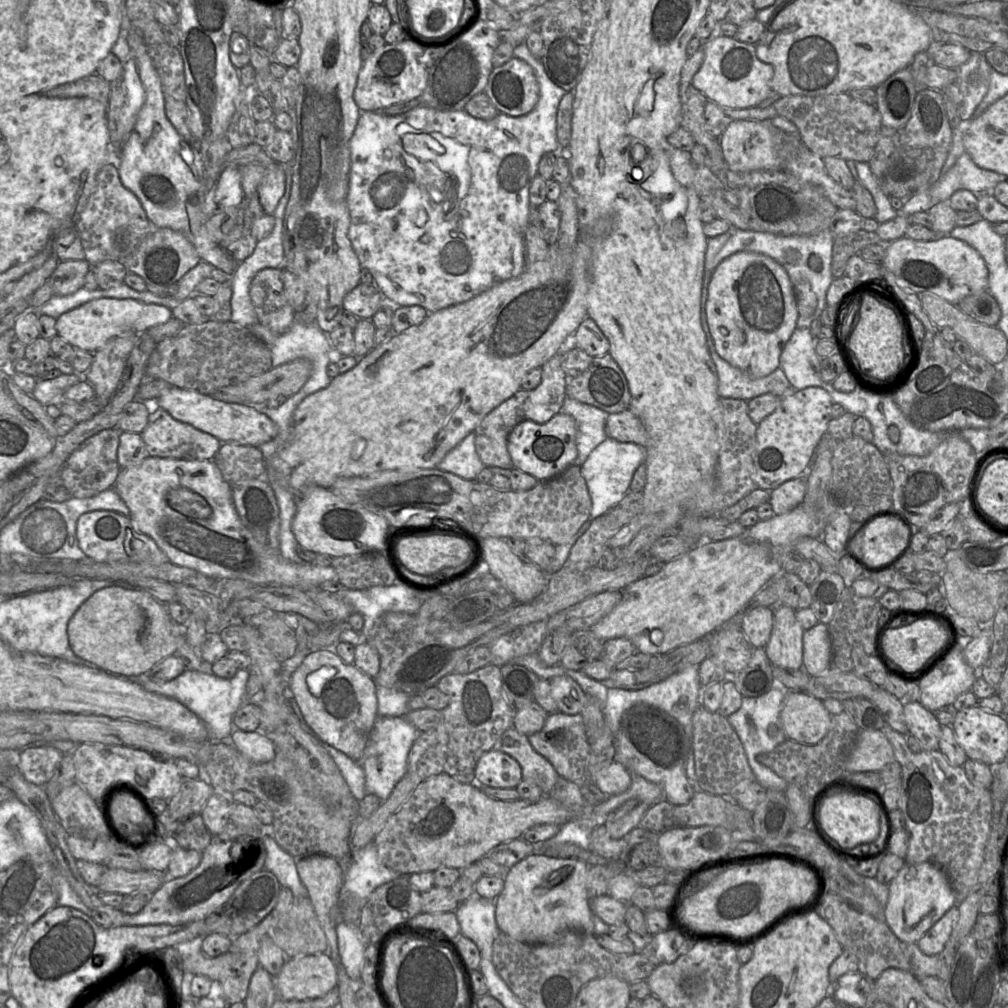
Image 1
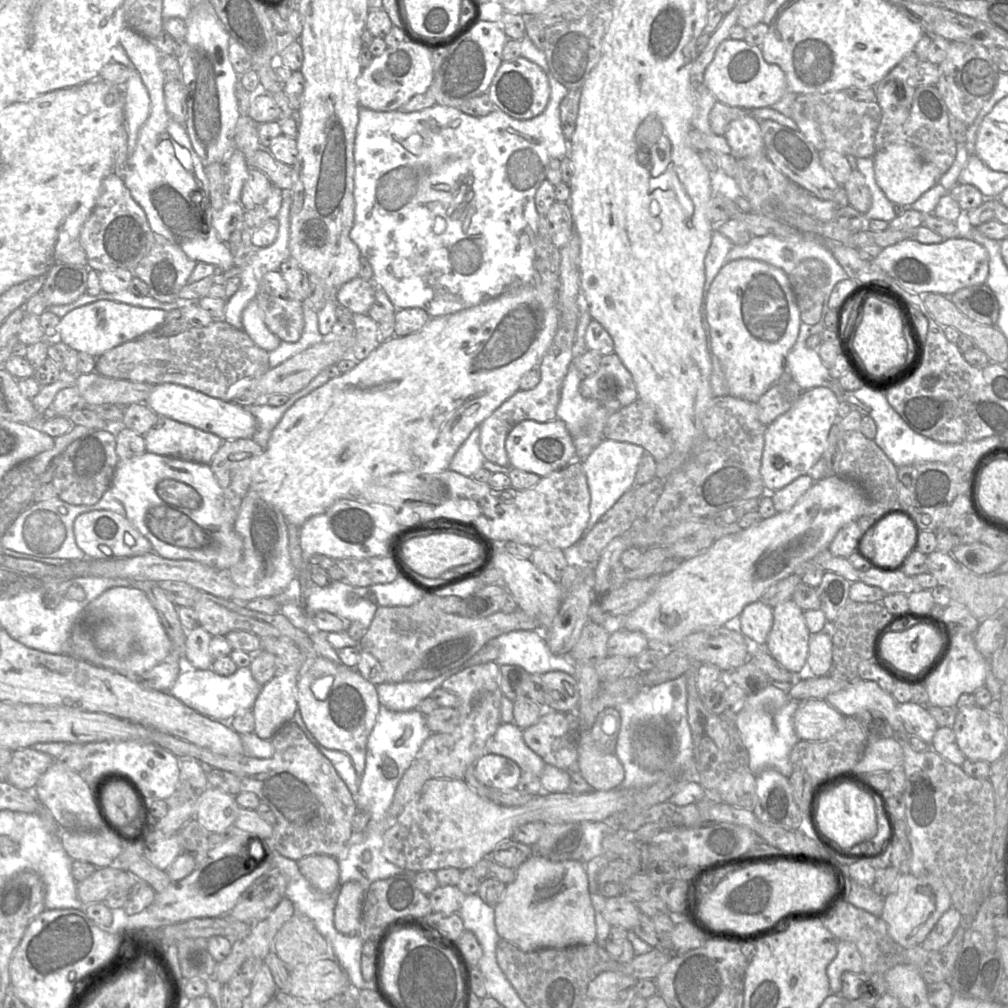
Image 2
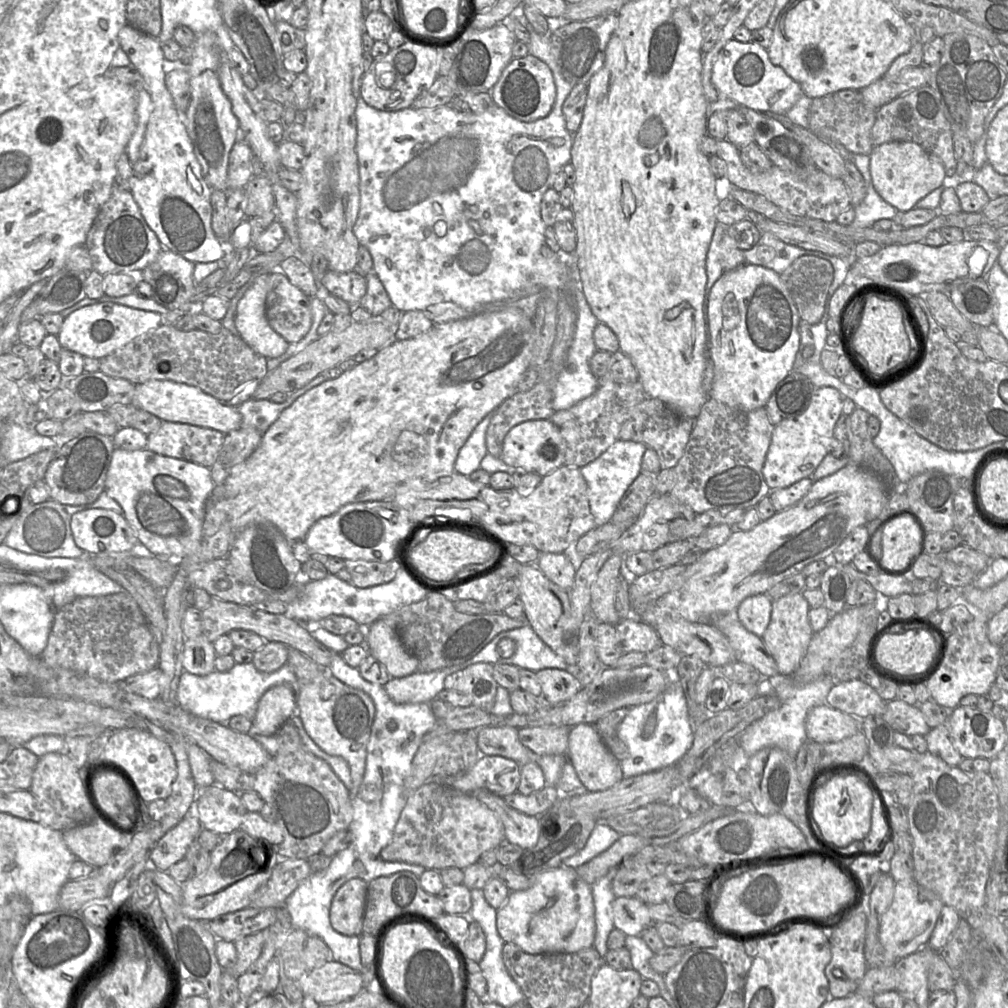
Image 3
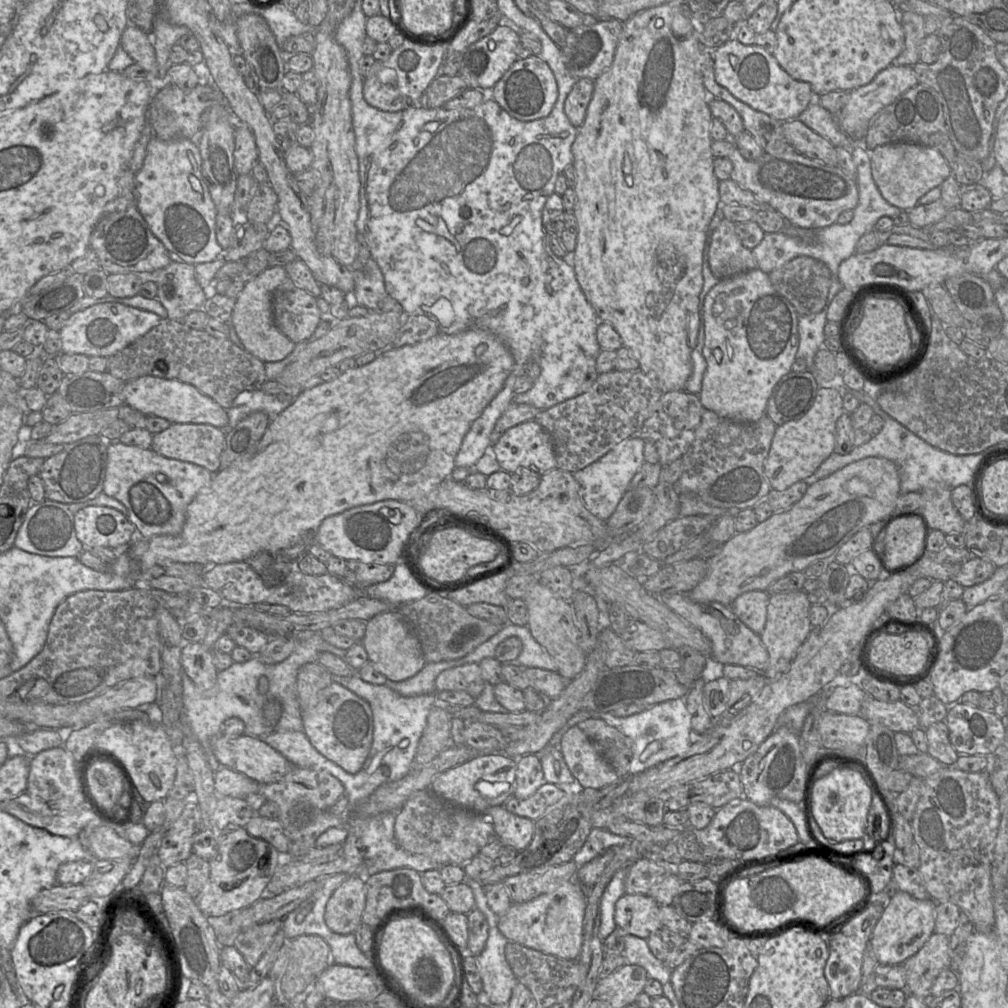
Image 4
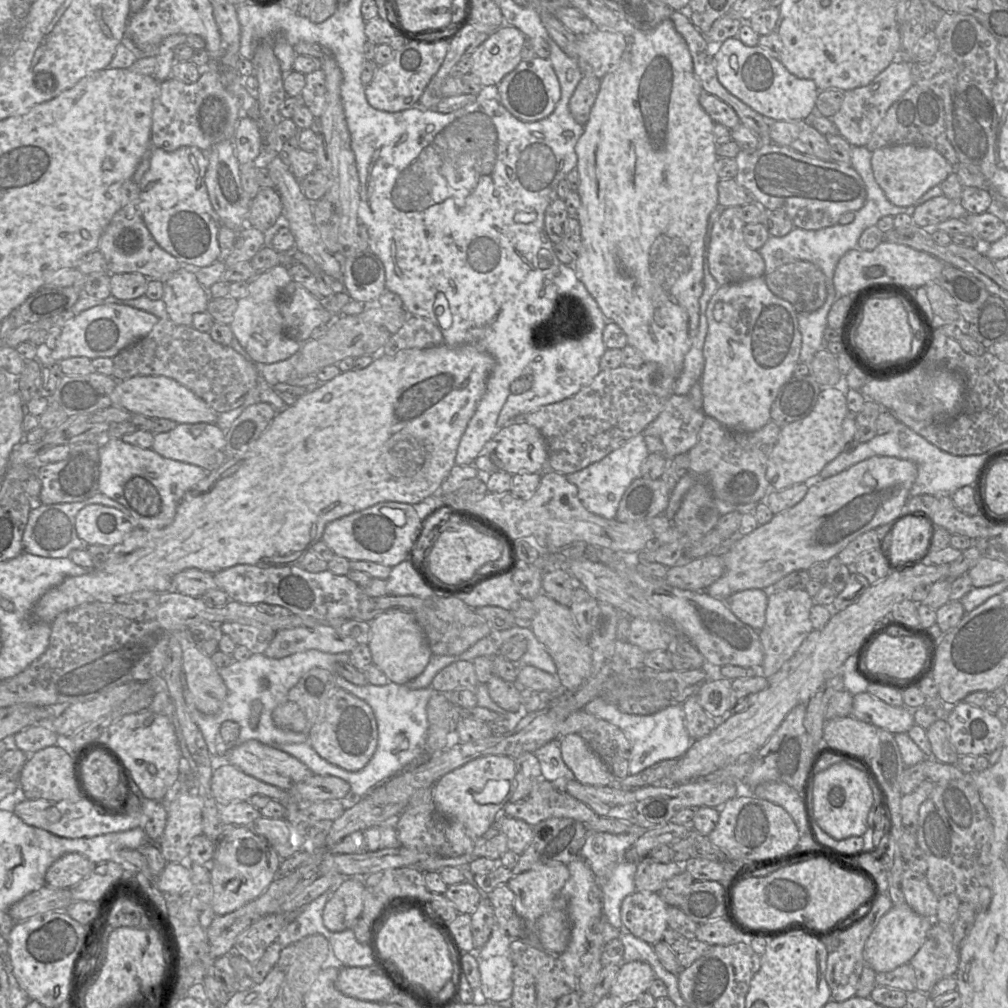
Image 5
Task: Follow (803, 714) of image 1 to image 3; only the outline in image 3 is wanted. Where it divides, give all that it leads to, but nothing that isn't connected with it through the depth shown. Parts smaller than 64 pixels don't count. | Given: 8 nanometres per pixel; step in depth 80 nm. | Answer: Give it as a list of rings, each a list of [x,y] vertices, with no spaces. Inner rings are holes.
[[[826,703],[812,708],[806,719],[806,734],[809,741],[830,743],[840,741],[857,733],[860,720]]]

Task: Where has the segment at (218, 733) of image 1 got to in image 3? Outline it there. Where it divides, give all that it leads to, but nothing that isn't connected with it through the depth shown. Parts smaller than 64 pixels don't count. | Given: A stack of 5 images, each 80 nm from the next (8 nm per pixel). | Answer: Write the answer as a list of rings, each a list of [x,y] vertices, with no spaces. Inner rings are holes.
[[[252,662],[235,663],[227,672],[214,670],[205,676],[183,671],[177,688],[177,704],[193,715],[218,723],[227,723],[234,715],[243,715],[253,722],[261,696],[271,687],[281,684],[290,686],[297,696],[300,690],[299,682],[288,663],[271,673],[258,671]]]

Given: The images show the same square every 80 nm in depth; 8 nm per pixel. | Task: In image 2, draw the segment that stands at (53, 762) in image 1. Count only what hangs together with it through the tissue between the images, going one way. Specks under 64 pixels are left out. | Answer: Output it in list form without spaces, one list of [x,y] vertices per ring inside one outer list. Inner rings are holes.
[[[29,747],[14,750],[5,781],[22,790],[33,791],[38,779],[54,760],[50,755]]]

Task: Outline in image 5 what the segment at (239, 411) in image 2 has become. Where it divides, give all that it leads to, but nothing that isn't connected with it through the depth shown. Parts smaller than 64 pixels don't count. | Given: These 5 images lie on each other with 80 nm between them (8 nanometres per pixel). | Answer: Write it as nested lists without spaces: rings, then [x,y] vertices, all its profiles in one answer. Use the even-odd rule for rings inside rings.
[[[135,376],[118,381],[113,391],[113,406],[150,419],[169,419],[177,424],[216,424],[216,413],[205,401],[185,386],[165,376]]]

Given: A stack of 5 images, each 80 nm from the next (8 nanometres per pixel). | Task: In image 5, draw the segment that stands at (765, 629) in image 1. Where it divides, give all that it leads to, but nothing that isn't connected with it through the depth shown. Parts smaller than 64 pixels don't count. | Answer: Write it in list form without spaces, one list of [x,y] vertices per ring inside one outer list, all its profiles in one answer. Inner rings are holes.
[[[746,589],[733,593],[726,601],[738,619],[759,632],[766,621],[768,598],[766,589]]]

